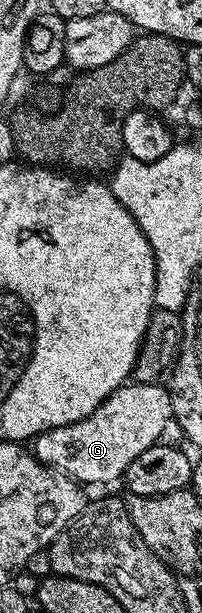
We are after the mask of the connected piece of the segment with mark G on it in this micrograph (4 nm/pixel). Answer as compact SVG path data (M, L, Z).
M129 381L124 386L118 388L98 409L82 421L55 427L49 431L43 431L34 440L34 454L39 463L52 468L53 471L67 475L70 479L75 479L81 485L88 483L112 483L123 480L124 471L138 457L138 453L146 453L154 444L161 442L164 430L168 423L173 422L172 414L172 392L167 386L160 383L138 383Z

